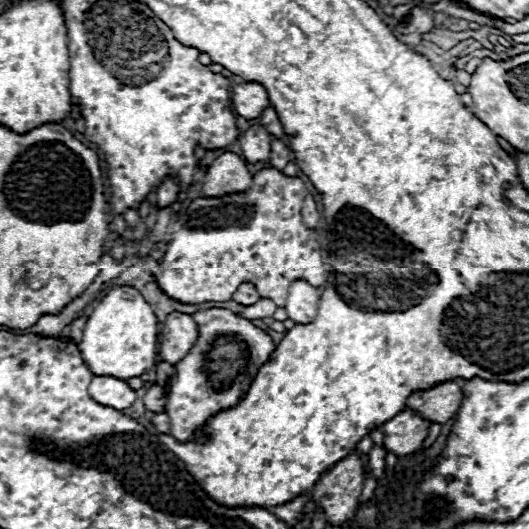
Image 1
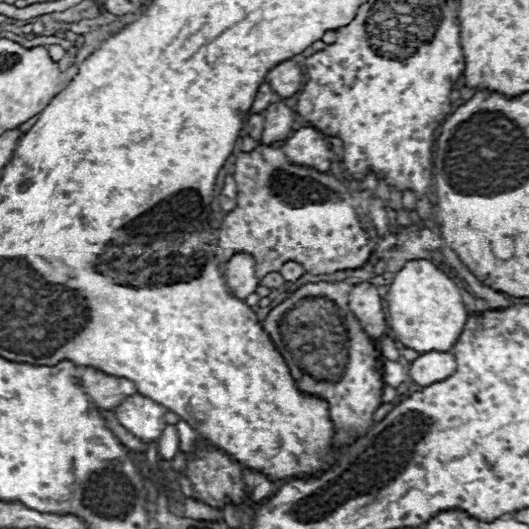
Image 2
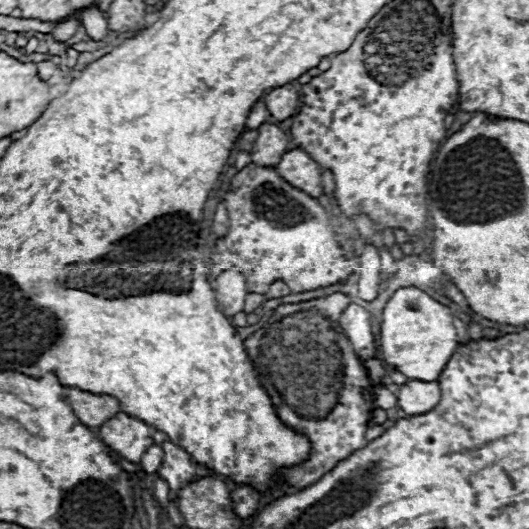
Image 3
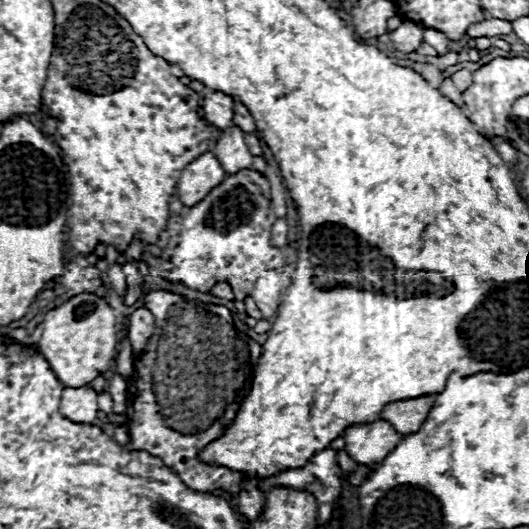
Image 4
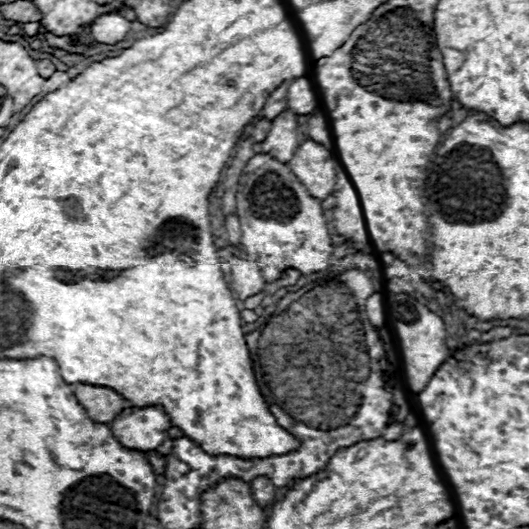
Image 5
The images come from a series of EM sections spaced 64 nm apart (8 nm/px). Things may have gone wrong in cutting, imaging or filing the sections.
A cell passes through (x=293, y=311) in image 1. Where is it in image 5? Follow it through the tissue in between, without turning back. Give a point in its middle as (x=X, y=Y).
(x=246, y=278)

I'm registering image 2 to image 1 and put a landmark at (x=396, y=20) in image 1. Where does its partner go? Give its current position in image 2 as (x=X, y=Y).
(x=135, y=2)

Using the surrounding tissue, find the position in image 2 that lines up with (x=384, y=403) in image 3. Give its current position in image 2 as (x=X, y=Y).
(x=399, y=377)

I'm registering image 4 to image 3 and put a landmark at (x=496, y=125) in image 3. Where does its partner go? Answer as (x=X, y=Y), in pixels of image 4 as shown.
(x=5, y=130)

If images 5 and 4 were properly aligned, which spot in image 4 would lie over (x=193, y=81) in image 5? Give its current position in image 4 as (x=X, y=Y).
(x=321, y=94)

